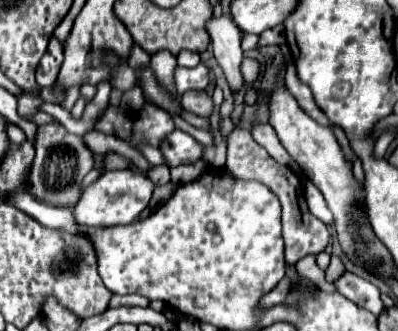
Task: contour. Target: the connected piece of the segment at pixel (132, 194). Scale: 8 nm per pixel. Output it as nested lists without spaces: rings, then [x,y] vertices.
[[[133,169],[105,171],[97,181],[93,181],[89,187],[83,189],[77,205],[73,207],[75,221],[91,227],[111,227],[111,225],[131,223],[147,207],[153,195],[153,189],[155,189],[153,181],[139,171],[133,171]]]

